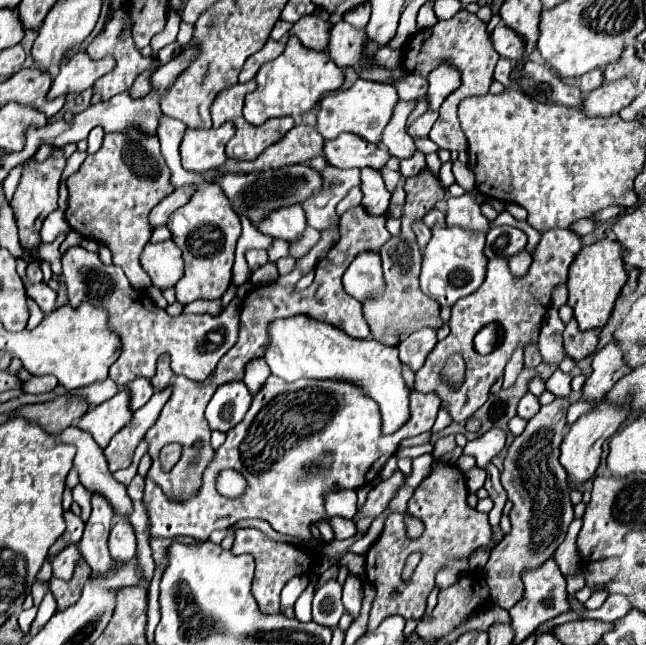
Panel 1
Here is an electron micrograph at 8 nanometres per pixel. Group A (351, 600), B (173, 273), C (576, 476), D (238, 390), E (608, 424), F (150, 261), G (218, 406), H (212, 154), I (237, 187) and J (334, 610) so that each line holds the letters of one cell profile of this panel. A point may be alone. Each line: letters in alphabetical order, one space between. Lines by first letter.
A
B F
C E
D G
H
I
J

